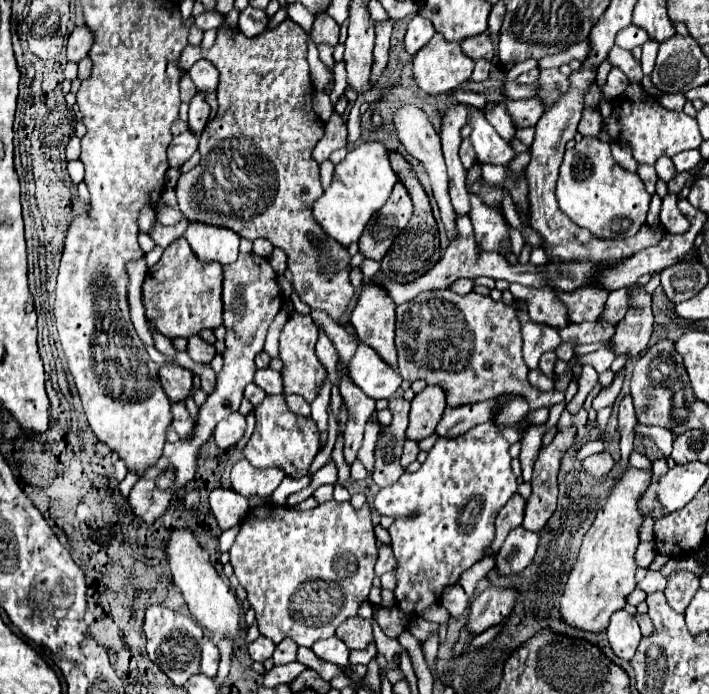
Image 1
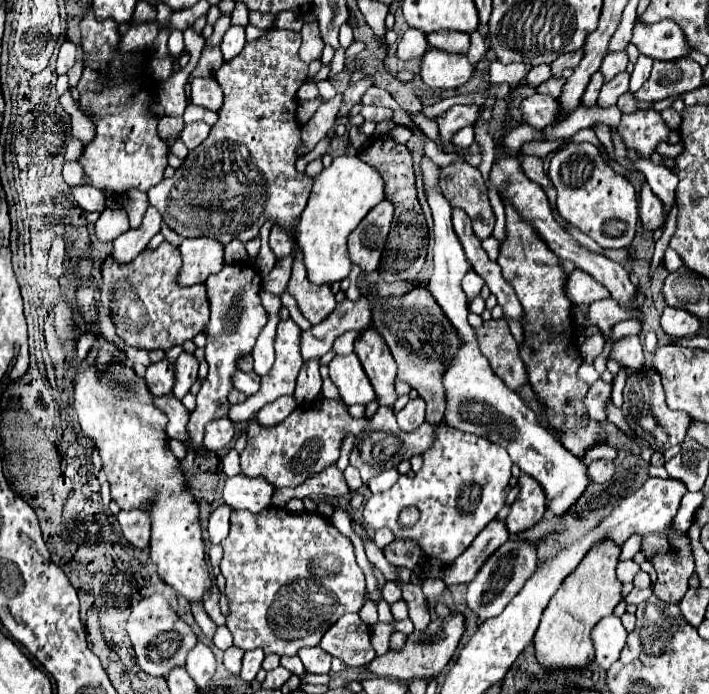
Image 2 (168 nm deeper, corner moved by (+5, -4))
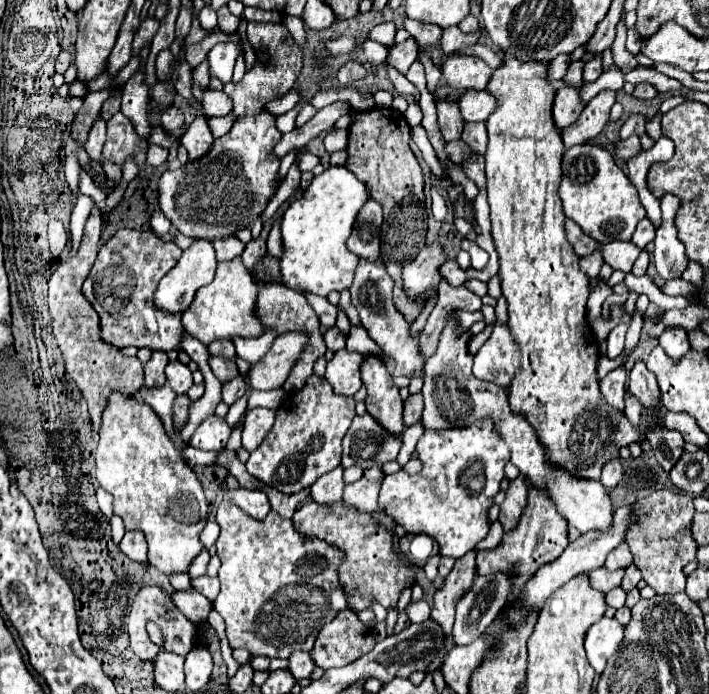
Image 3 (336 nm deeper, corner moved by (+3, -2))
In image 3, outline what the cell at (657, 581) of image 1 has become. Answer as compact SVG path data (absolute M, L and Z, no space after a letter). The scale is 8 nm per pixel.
M629 566L627 568L627 572L625 572L625 578L623 578L623 582L621 582L621 586L623 586L623 590L631 590L631 588L635 588L637 584L641 582L641 572L637 570L637 566Z

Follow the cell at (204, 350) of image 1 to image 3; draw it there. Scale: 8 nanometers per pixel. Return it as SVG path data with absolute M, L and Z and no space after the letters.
M173 360L165 368L167 374L167 384L177 392L177 394L187 394L187 390L193 386L193 374L191 370L181 364L179 360Z

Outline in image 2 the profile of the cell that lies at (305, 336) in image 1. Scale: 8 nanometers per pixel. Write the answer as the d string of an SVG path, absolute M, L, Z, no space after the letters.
M291 318L279 322L277 338L275 338L275 354L277 354L275 364L273 364L271 372L261 378L261 388L255 396L249 396L245 402L235 404L235 406L229 408L227 416L229 416L231 422L247 422L247 420L251 420L251 416L255 416L255 412L259 408L263 408L265 404L275 402L279 396L291 394L295 390L295 376L299 374L299 368L303 366L303 358L299 358L299 332L301 332L301 328Z

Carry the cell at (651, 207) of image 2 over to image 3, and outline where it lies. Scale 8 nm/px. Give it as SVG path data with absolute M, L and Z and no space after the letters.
M645 216L645 218L637 224L637 228L635 228L635 234L633 234L631 242L633 242L633 244L637 244L639 248L645 248L653 238L655 238L655 226L653 226L653 222Z

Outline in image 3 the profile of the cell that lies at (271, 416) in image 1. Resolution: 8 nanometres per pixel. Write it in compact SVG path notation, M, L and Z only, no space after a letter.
M313 374L301 390L301 398L293 396L277 408L271 432L245 464L247 472L285 494L309 488L317 478L341 464L341 442L353 416L355 400L335 394L327 380Z

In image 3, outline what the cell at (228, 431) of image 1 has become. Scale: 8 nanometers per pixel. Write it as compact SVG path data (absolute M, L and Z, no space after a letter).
M211 416L197 426L195 434L191 436L191 446L201 450L221 450L227 444L229 434L229 424L219 416Z

